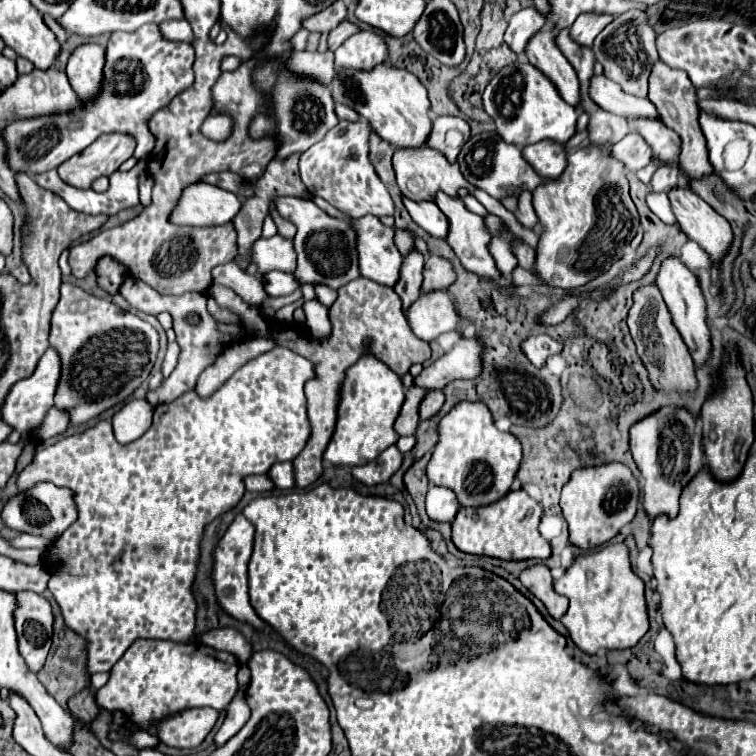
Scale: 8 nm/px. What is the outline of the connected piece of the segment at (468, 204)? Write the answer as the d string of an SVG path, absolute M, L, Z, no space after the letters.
M467 194L467 196L463 196L461 200L465 202L465 208L469 208L473 214L477 214L477 216L485 216L485 214L487 214L487 210L483 208L483 204L481 204L473 194Z

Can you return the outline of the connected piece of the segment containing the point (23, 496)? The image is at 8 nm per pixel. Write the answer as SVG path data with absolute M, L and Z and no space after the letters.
M39 482L29 490L11 496L3 506L1 520L11 530L39 534L43 538L57 540L77 520L77 504L73 502L73 492L69 488L59 488L51 482Z

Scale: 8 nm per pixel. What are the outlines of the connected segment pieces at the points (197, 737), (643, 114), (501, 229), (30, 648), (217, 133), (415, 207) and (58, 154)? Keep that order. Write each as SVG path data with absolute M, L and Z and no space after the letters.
M189 708L157 724L159 740L173 748L197 748L219 718L213 708Z
M593 76L589 96L593 102L597 102L603 110L623 116L627 120L633 118L661 118L657 114L657 108L647 98L633 98L631 94L625 94L621 86L617 86L613 80L605 76Z
M487 214L483 220L485 220L485 228L489 228L491 232L489 254L495 258L495 264L503 274L511 274L519 264L517 256L513 254L513 246L519 238L511 232L511 228L499 216Z
M19 592L17 594L17 610L15 610L15 630L19 640L19 652L25 658L25 664L31 672L39 672L41 666L45 666L47 652L51 648L51 634L53 634L53 610L51 602L35 592Z
M215 112L209 114L201 126L201 134L213 140L225 140L229 132L231 132L231 118L223 114L215 114Z
M403 198L405 208L409 210L411 218L431 236L435 238L445 238L449 234L449 222L441 210L437 210L435 202L413 202L409 198Z
M145 24L137 32L113 32L107 44L105 80L93 102L85 104L77 114L11 122L1 130L1 138L5 138L9 146L9 154L5 154L9 166L13 166L13 172L27 172L29 176L47 172L109 132L133 136L137 142L137 152L133 156L137 160L147 156L155 144L149 118L193 86L193 60L193 46L163 38L159 24Z

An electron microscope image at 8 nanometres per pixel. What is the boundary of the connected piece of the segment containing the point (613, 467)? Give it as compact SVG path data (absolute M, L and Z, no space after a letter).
M609 462L601 466L585 466L571 472L571 478L561 492L561 510L569 524L569 540L583 550L611 540L637 514L641 488L633 472L623 462Z

